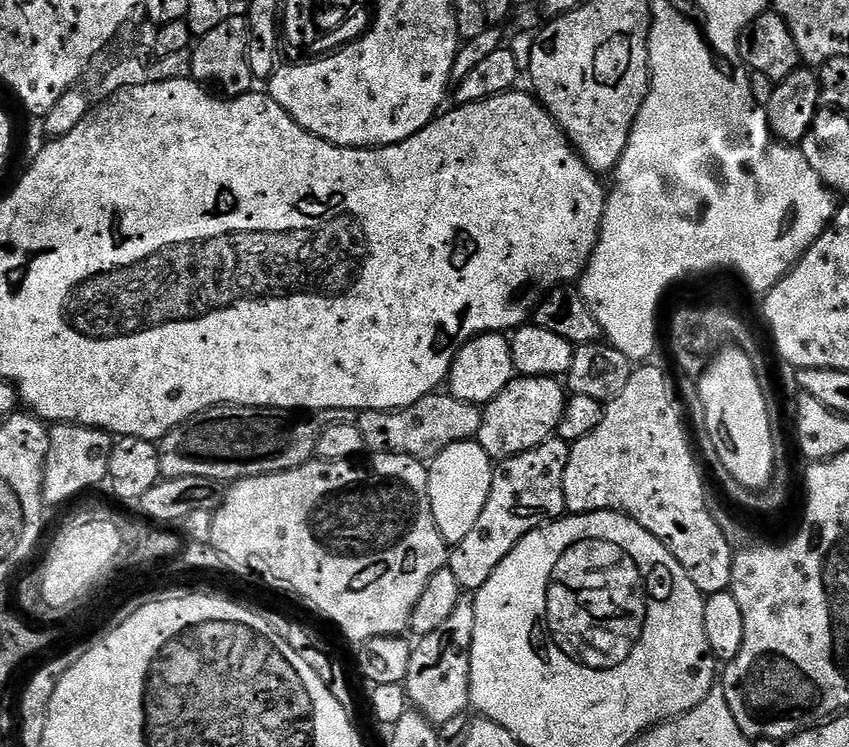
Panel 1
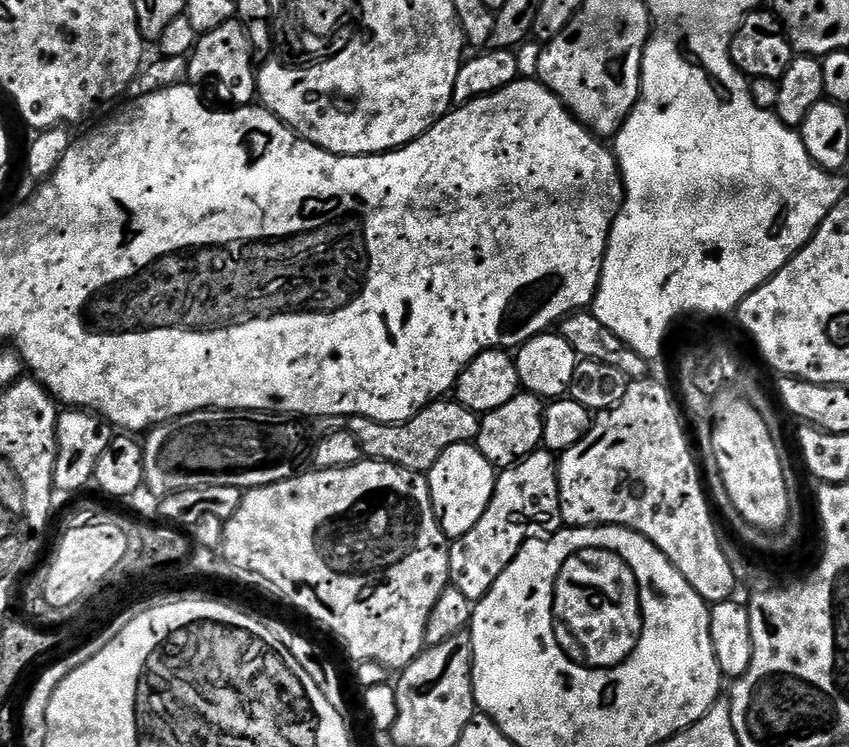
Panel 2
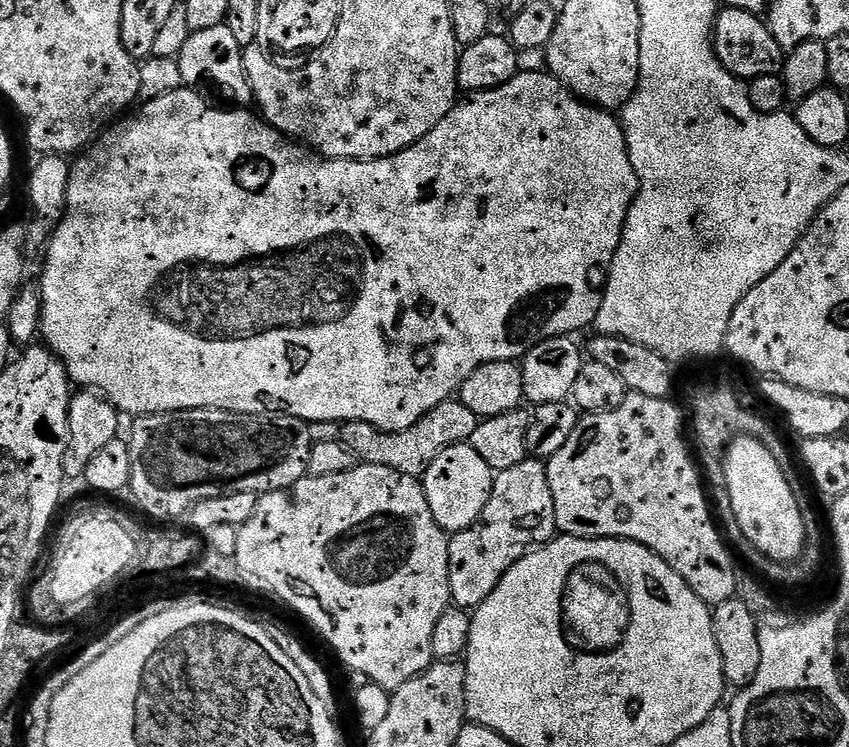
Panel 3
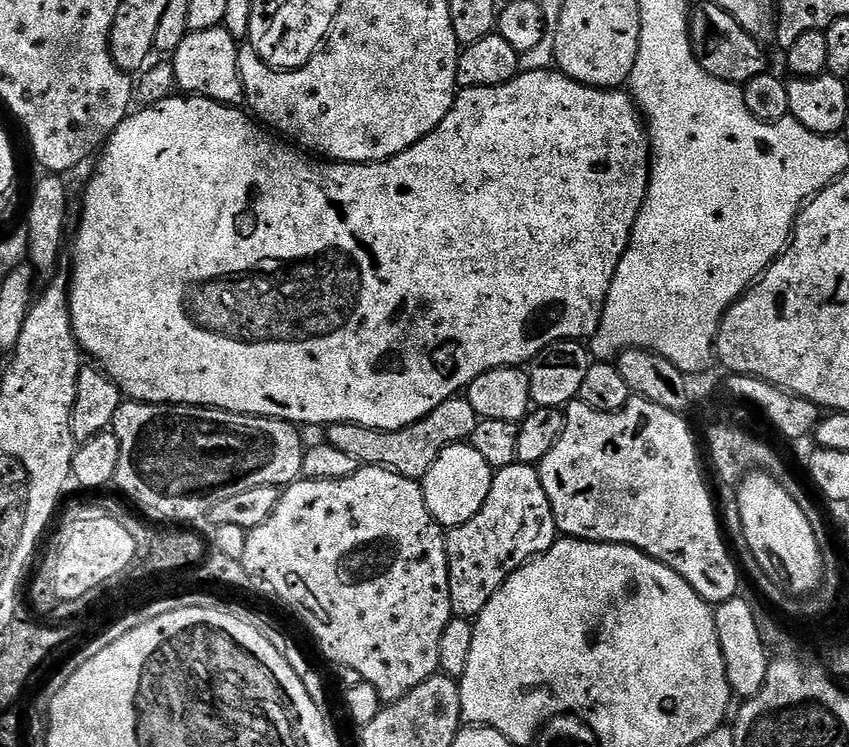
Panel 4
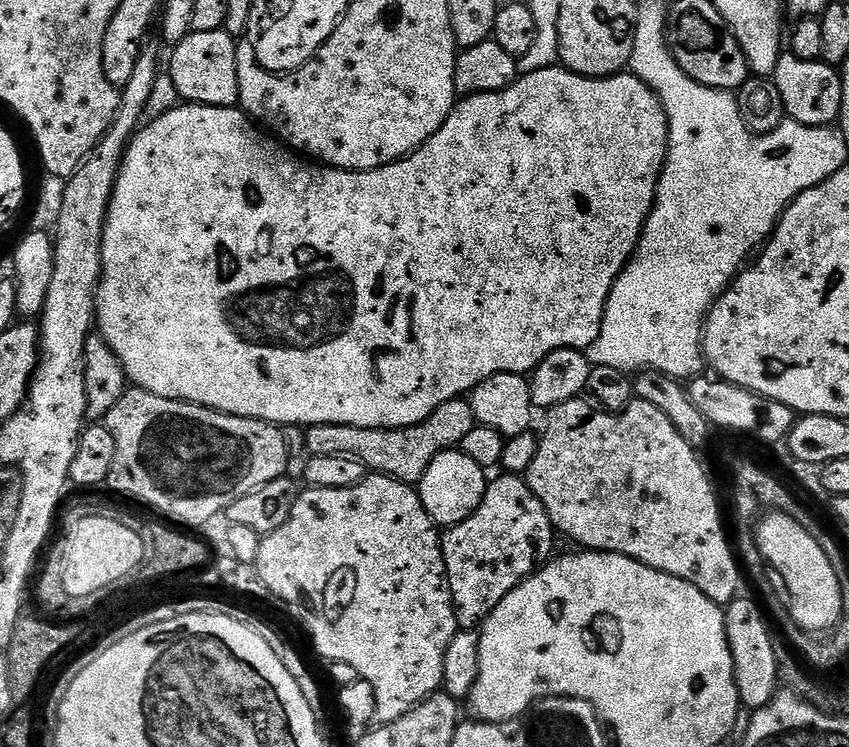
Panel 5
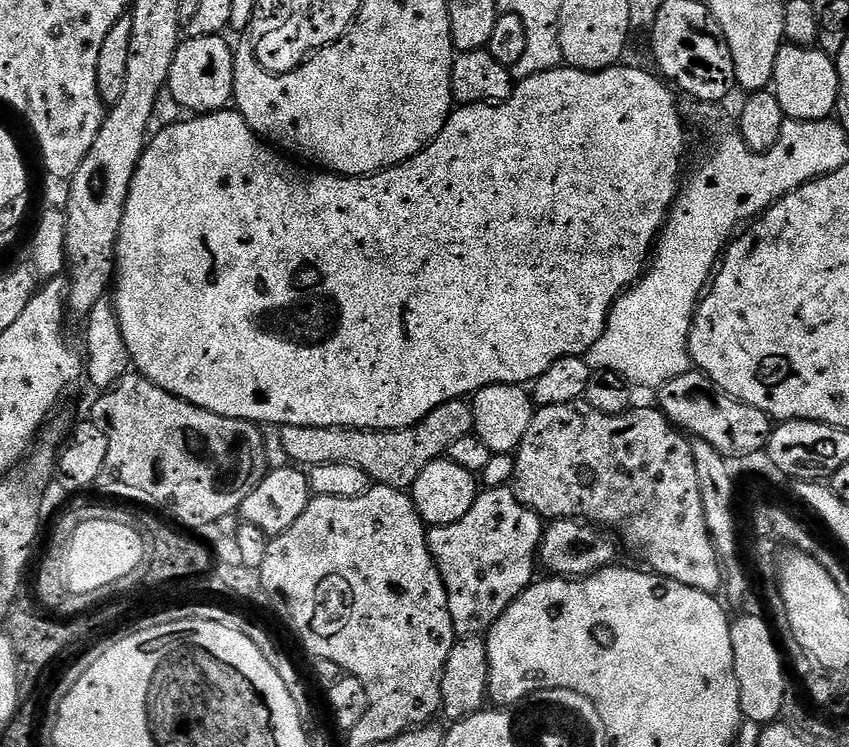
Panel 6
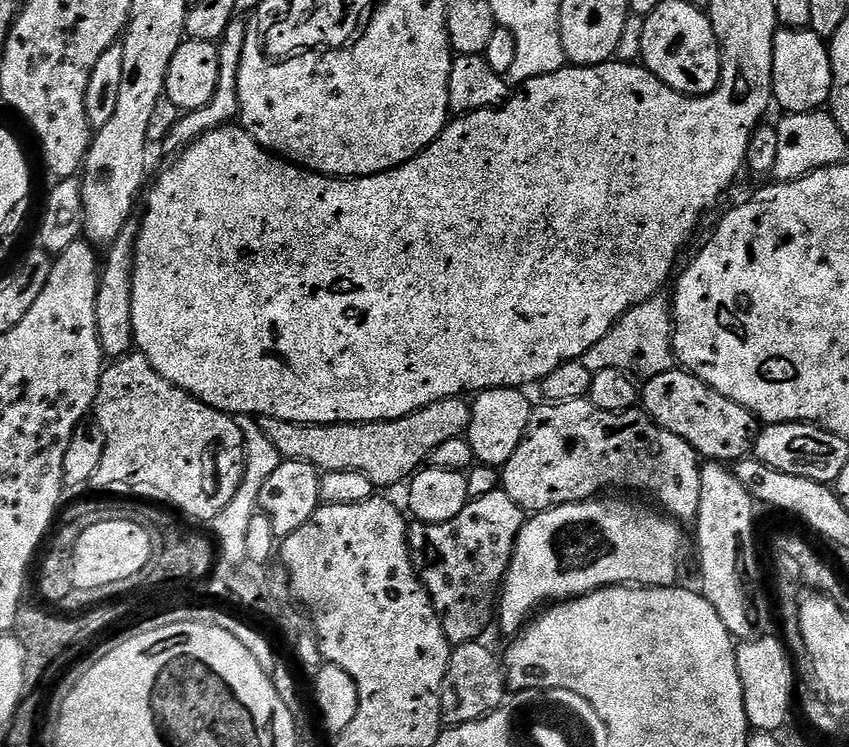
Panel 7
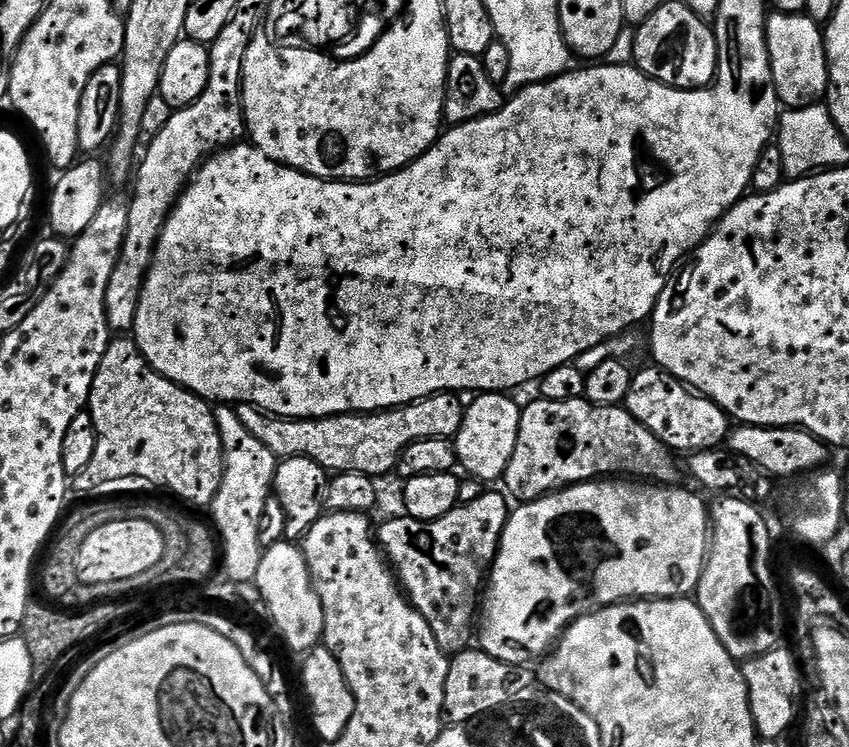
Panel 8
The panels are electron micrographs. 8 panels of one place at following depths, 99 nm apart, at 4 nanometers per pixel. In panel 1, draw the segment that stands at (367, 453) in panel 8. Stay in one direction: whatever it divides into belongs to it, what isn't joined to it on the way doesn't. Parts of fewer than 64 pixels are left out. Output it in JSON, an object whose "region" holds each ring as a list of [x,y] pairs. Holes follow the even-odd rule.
{"region":[[[433,394],[414,402],[411,408],[396,412],[361,412],[358,423],[364,447],[369,453],[393,452],[431,462],[446,446],[463,440],[476,440],[480,429],[481,409],[470,402],[462,402],[451,394]]]}

